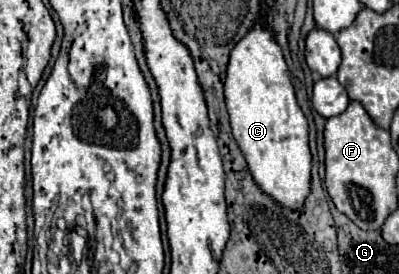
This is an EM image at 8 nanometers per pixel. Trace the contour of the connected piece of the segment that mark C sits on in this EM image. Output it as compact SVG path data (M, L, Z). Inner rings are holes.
M257 26L257 30L251 30L235 48L229 58L227 66L227 80L225 80L225 104L231 118L233 138L237 140L249 172L255 180L255 184L273 198L281 208L289 210L301 210L307 196L311 194L311 150L309 150L309 124L305 114L301 112L293 84L289 80L289 70L283 60L279 44L273 40L273 32L263 30Z

